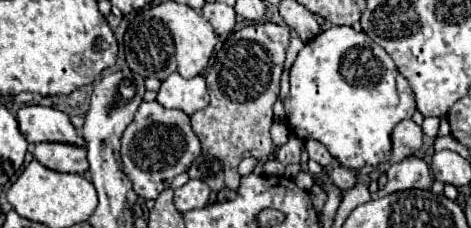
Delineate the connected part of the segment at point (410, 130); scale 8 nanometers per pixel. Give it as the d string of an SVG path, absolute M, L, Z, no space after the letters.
M402 120L392 132L392 158L378 168L388 170L392 164L398 164L400 160L412 156L420 146L422 146L422 128L412 120Z

